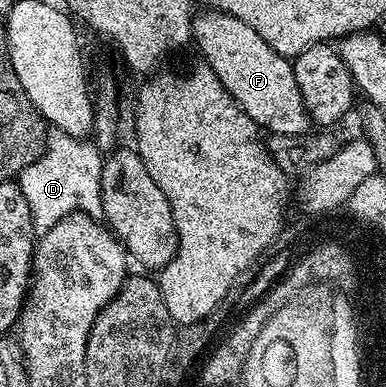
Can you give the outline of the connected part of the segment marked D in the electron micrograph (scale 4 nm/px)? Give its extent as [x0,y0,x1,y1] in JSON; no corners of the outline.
[18,129,105,231]

